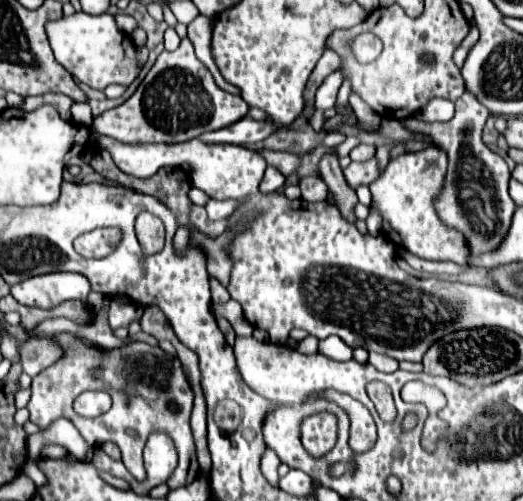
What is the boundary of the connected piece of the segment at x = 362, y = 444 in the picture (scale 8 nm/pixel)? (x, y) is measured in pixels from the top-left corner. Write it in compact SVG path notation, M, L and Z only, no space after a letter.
M320 392L316 396L308 396L308 400L328 400L328 402L336 402L342 410L348 412L350 418L350 438L348 438L348 446L354 454L366 452L372 448L372 444L376 442L376 424L368 412L368 408L364 408L364 404L360 404L358 400L350 398L348 394L340 394L340 392Z

